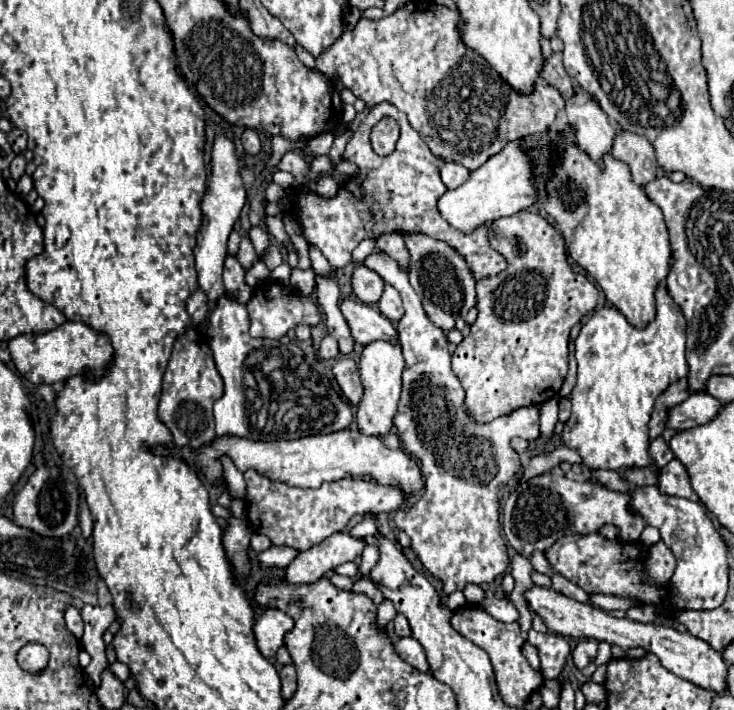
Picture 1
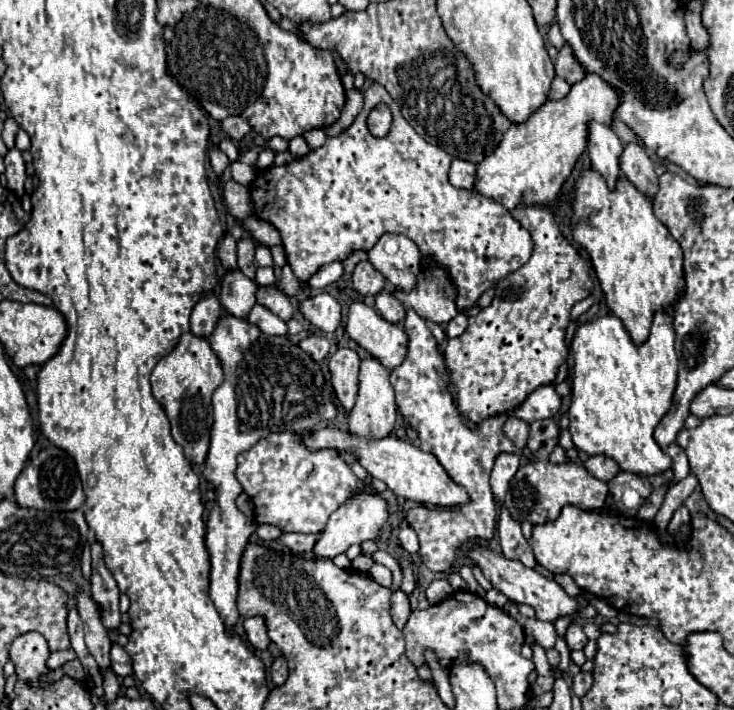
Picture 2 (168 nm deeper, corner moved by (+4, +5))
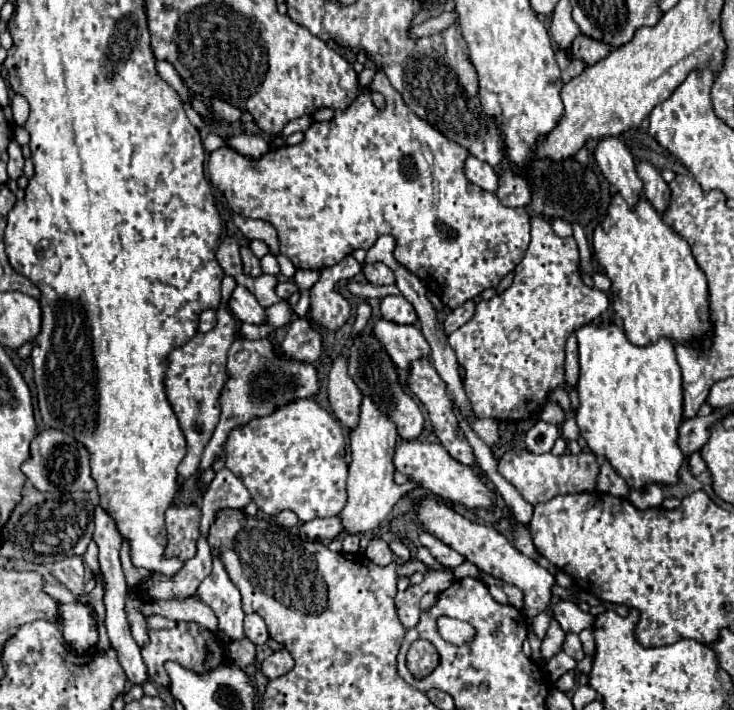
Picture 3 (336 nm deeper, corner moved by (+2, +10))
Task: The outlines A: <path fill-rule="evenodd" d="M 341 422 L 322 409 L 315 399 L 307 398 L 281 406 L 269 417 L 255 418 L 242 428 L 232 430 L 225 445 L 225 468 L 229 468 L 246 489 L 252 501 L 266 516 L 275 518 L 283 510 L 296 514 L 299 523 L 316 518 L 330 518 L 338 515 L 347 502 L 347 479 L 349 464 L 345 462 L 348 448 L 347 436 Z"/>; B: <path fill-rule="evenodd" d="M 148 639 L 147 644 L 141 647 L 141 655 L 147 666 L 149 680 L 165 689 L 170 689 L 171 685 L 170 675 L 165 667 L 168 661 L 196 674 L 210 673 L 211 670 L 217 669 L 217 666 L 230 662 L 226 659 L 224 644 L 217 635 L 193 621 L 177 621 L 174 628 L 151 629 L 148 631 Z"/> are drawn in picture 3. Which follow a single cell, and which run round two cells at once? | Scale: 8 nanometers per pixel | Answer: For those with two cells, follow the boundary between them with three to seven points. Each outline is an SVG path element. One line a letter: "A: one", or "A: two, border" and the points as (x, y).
A: one
B: one

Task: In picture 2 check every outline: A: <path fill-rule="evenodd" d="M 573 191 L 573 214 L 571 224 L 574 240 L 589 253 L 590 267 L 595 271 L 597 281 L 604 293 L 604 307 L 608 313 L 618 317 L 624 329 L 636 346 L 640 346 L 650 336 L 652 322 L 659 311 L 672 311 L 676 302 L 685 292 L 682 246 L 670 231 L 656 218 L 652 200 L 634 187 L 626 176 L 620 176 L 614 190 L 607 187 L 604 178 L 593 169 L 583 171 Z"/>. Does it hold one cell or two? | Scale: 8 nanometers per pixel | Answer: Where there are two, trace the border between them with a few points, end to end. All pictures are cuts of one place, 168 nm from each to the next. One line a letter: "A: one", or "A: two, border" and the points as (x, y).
A: one

